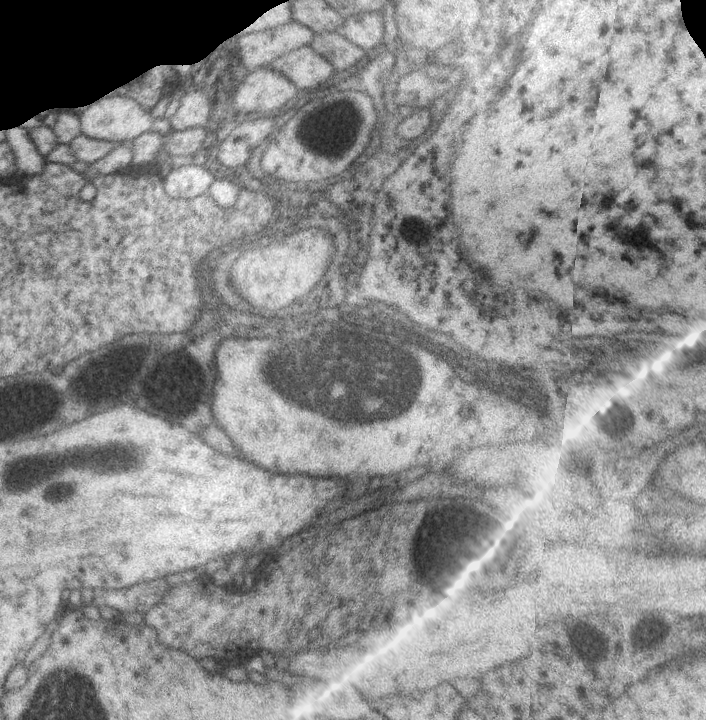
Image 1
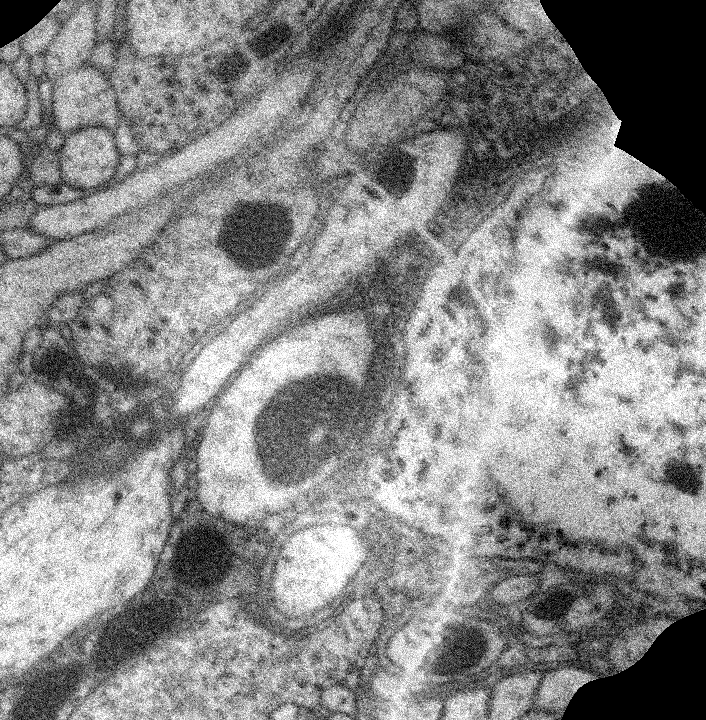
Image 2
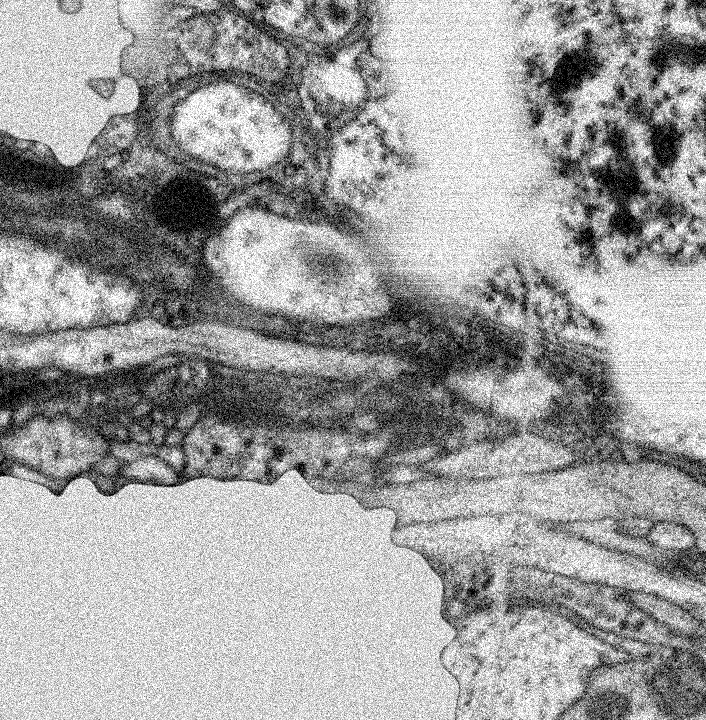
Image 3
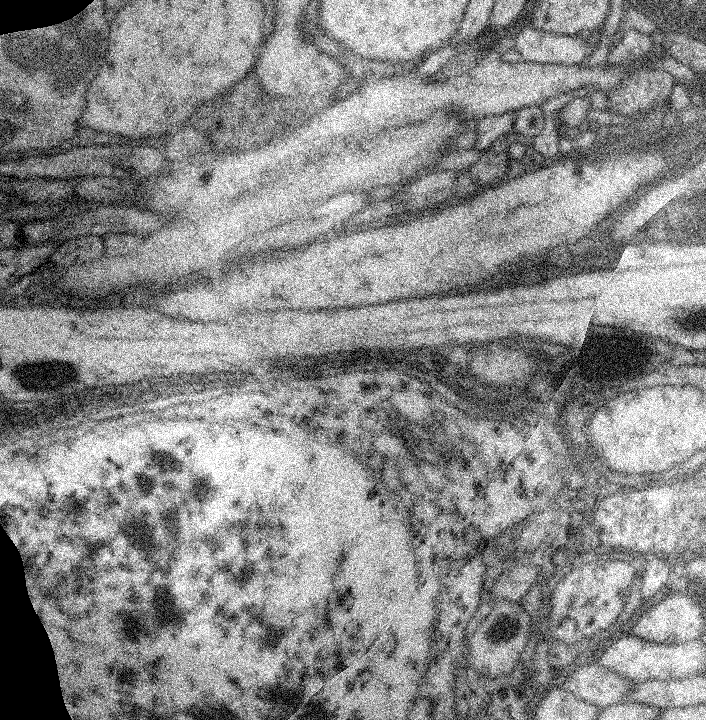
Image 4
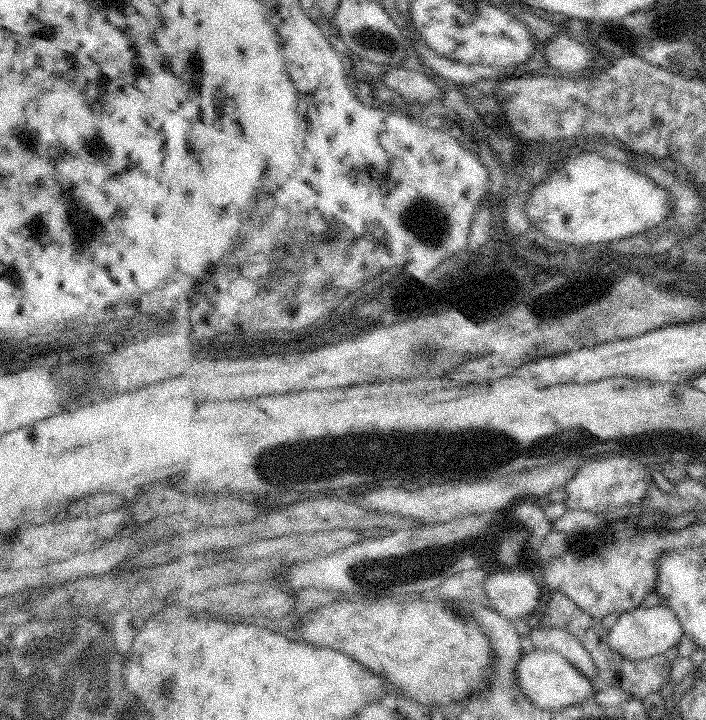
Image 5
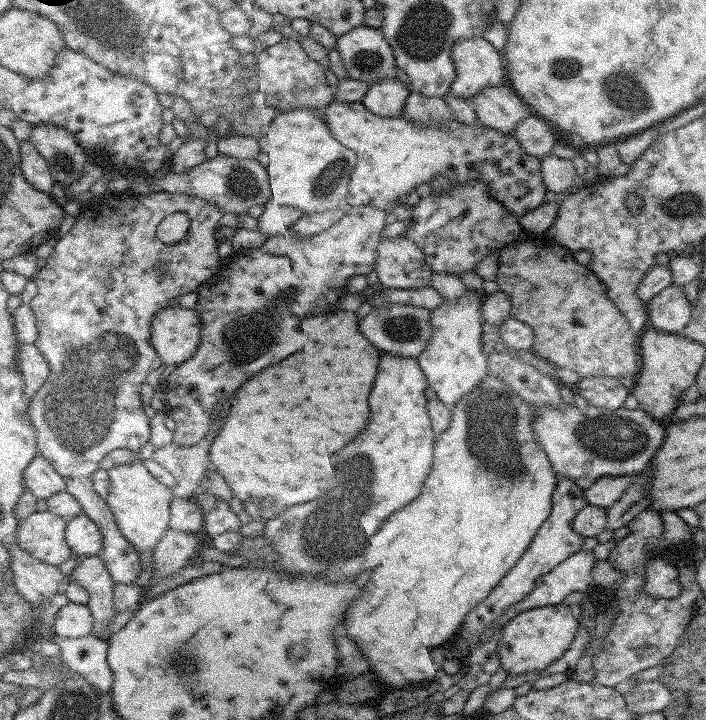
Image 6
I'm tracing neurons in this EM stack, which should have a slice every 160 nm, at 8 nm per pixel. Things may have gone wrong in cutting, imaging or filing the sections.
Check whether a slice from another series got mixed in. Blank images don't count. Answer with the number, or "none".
6

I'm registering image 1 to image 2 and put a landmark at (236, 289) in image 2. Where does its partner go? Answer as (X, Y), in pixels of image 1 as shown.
(405, 519)

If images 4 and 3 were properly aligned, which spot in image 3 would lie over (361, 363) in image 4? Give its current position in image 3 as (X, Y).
(443, 309)

